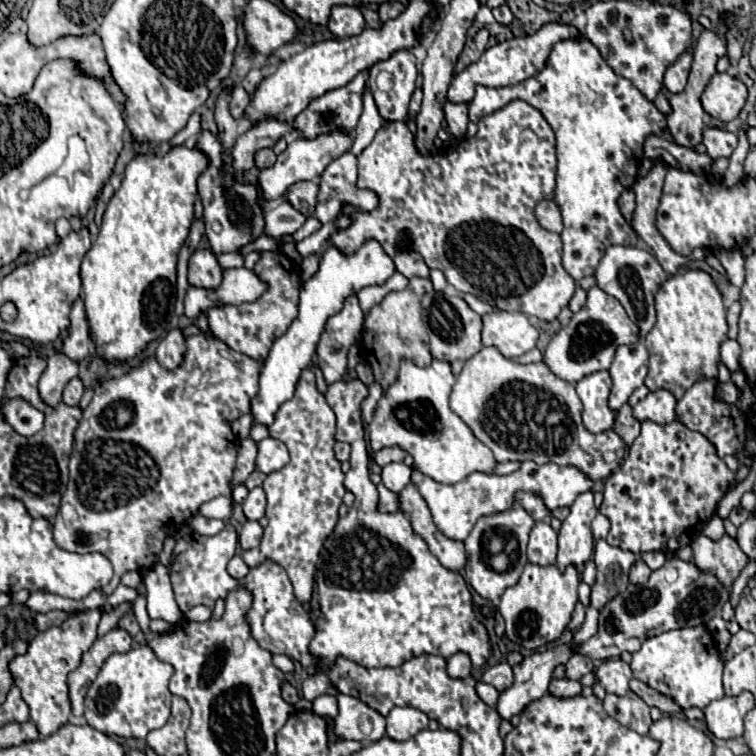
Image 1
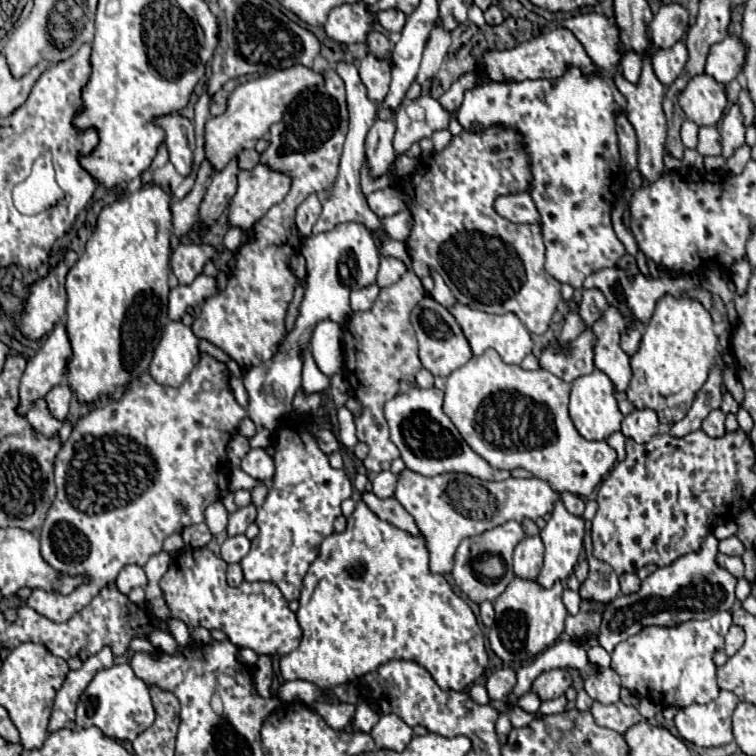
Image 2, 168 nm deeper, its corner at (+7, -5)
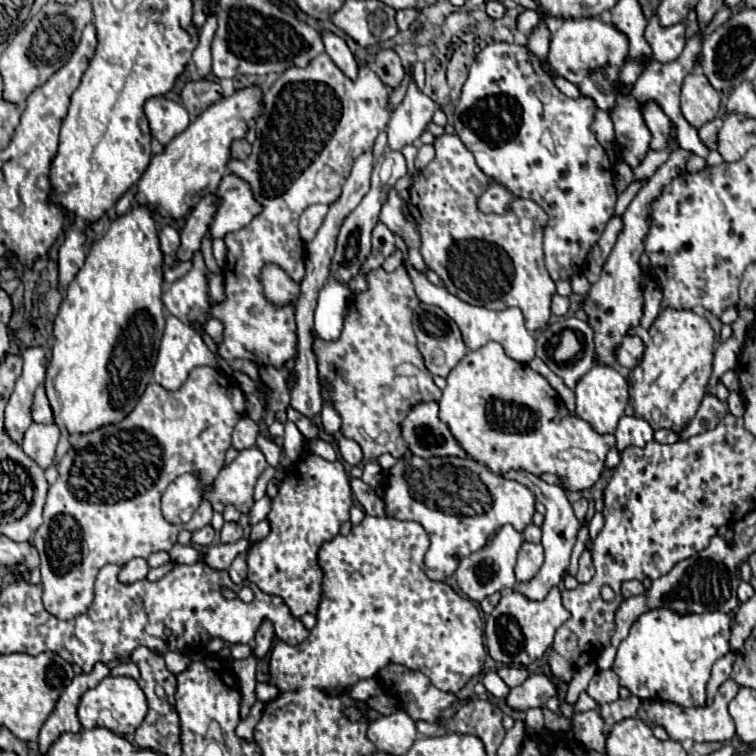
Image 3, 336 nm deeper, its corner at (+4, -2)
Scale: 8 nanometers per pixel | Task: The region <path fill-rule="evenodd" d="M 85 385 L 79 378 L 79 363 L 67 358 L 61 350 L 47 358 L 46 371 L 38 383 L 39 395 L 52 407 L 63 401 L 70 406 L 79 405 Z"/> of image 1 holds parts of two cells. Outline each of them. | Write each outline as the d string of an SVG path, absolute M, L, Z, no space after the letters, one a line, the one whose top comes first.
M61 350L47 358L46 371L38 383L39 395L52 407L62 401L63 390L72 378L79 377L79 363L67 358Z
M79 377L72 378L63 390L63 403L69 404L70 406L79 405L85 389L86 387Z

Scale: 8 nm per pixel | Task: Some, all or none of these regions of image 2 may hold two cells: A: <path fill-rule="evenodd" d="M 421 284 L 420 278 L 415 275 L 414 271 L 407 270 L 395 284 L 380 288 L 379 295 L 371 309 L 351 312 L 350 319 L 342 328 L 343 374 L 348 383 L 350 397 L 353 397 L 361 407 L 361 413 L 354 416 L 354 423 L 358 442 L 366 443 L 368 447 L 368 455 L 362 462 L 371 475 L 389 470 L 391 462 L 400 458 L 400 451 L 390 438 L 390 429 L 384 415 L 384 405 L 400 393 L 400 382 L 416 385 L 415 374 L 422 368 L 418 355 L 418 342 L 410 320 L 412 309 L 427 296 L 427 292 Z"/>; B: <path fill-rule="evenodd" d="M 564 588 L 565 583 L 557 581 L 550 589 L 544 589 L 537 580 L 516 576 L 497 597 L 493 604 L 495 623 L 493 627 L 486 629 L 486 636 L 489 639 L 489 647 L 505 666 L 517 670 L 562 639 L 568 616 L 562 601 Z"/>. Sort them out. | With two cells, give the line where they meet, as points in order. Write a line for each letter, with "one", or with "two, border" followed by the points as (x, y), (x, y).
A: one
B: one

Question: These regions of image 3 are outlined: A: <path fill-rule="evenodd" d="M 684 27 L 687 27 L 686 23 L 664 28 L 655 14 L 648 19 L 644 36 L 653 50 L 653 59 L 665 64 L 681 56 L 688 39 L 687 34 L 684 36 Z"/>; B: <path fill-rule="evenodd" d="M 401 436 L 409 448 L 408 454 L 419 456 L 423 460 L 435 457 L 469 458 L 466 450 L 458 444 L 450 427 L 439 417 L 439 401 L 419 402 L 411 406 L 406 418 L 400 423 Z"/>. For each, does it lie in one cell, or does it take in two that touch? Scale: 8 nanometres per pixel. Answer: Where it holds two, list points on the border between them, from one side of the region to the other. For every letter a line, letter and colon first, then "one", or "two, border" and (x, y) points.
A: one
B: one

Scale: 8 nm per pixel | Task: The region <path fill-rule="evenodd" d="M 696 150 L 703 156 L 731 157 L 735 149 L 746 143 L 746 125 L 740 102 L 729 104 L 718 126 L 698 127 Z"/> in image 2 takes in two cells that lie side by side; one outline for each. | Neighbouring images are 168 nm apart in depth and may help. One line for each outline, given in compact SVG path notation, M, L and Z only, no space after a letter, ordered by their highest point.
M740 102L729 104L718 123L718 131L722 138L722 156L727 160L735 149L746 143L746 125Z
M718 126L698 127L698 144L696 150L703 156L722 155L722 138Z

